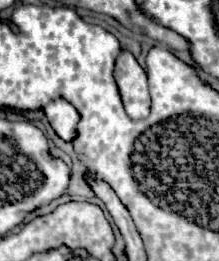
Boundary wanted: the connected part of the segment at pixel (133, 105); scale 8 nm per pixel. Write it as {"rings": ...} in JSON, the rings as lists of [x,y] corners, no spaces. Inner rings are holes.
{"rings":[[[121,52],[115,62],[115,82],[129,118],[147,118],[151,98],[147,90],[147,74],[131,52]]]}

